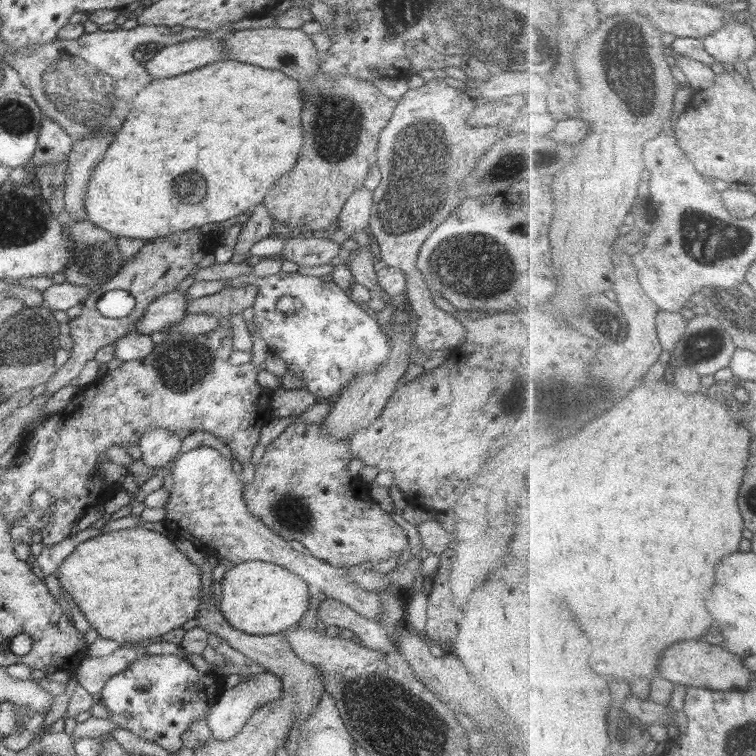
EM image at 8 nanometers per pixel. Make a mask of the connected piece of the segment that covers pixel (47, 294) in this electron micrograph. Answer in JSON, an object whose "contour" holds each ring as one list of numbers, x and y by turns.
{"contour":[[69,283,52,284,48,290,42,292,43,303,54,311,66,312,69,308,79,306,92,294,94,288,75,286]]}

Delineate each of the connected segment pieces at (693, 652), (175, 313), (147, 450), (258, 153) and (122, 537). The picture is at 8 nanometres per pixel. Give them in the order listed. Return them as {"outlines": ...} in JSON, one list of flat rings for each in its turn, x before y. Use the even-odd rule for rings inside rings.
{"outlines":[[[702,638,674,643,659,662,658,676,672,680,687,688,698,687,723,691,748,691,752,684,752,671,744,657,730,652,726,646,712,644]],[[176,290,156,298,146,308,144,316,136,322,136,330,133,332,150,335,167,330,185,318,187,303,186,292]],[[157,428,147,430,137,442,142,452,142,462,150,468,167,466,174,456,180,452,182,441,177,432]],[[231,59,210,63,205,67,194,69,192,72,185,72,180,76,154,79,137,94,133,107,130,109,130,116,127,116,126,122,122,124,122,130,116,134,116,140,108,146,108,152,106,152,104,160,95,166,85,194,84,210,87,214,86,220,92,222,101,230,107,230,117,237,138,238,147,242,174,234,175,232,195,229,204,226,204,224,210,224,210,222,228,224,231,221,235,221,239,214,262,203,266,194,272,190,274,182,282,174,290,172,296,166,300,148,304,144,304,136,302,136,302,130,300,130,300,114,302,114,300,86,299,80,286,76,286,73,281,70,265,69],[154,116,158,116,158,122,152,124],[182,182,187,186,186,190,190,188,190,190,187,190,189,191,188,196]],[[139,526,101,533,78,544,56,570,56,578,61,588,78,604,84,618,98,632,99,637,116,640,120,645,128,642,136,645,141,640,160,638,174,628,182,627,185,622,195,618,202,602,200,568,188,561,168,535]]]}

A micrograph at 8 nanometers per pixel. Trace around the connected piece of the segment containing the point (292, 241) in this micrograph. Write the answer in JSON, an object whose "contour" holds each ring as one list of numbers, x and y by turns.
{"contour":[[304,235,285,239,282,256,298,267,314,267,329,264,332,258,338,257,340,244,331,238,308,238]]}

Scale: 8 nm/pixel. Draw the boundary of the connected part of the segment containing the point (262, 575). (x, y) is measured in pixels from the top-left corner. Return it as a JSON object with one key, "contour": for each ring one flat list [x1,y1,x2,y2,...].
{"contour":[[250,561,230,567,221,580,219,609,230,626,256,636,287,632,308,610,310,584,277,564]]}

